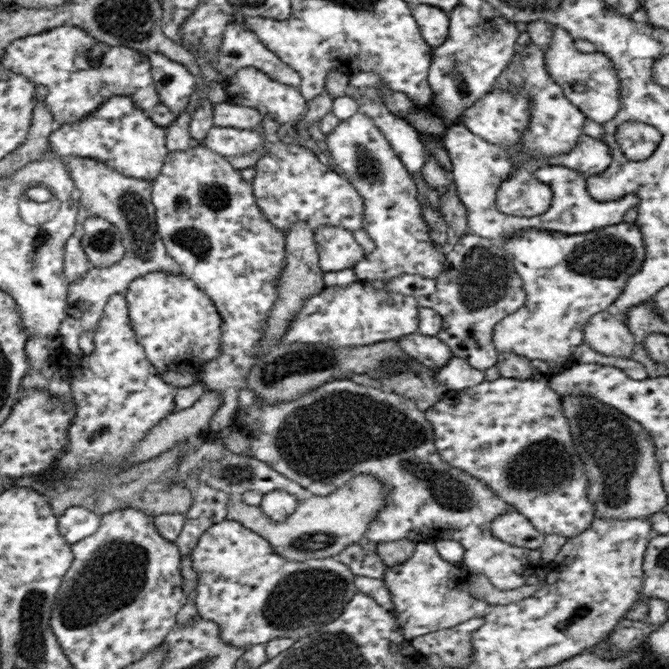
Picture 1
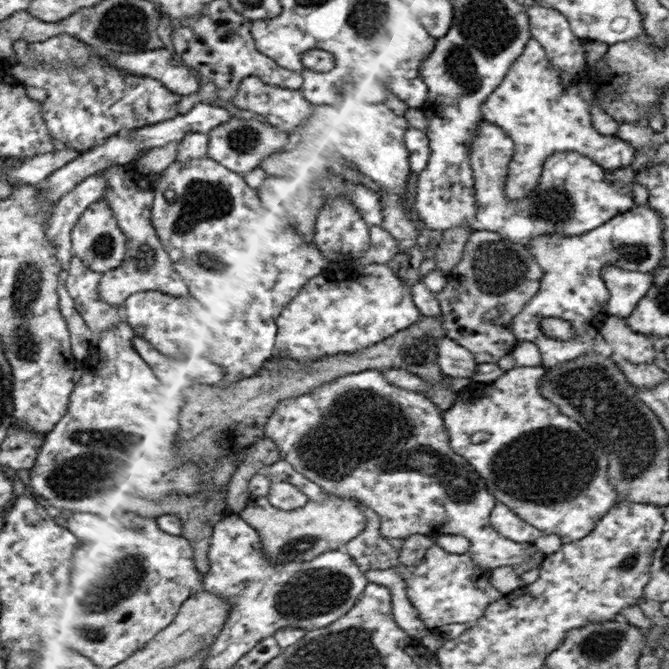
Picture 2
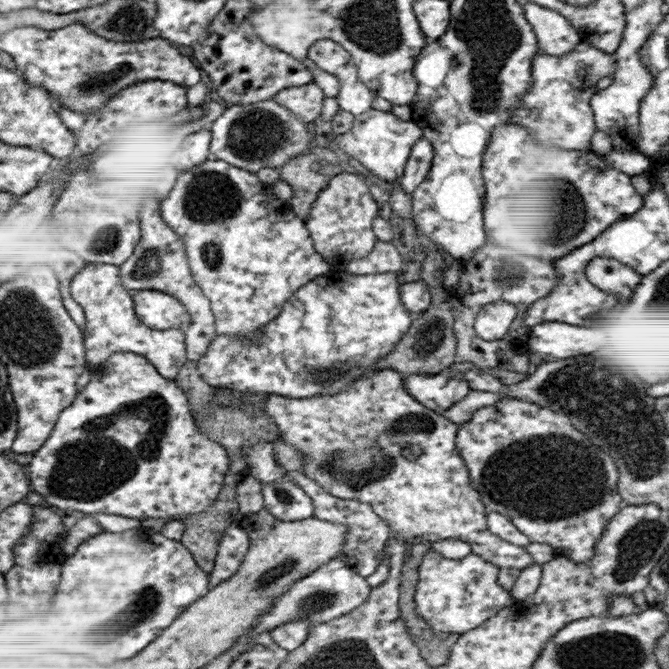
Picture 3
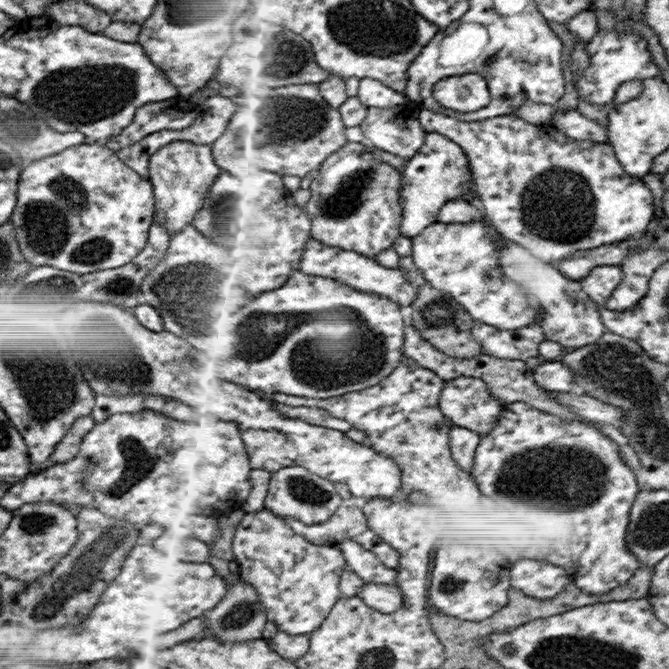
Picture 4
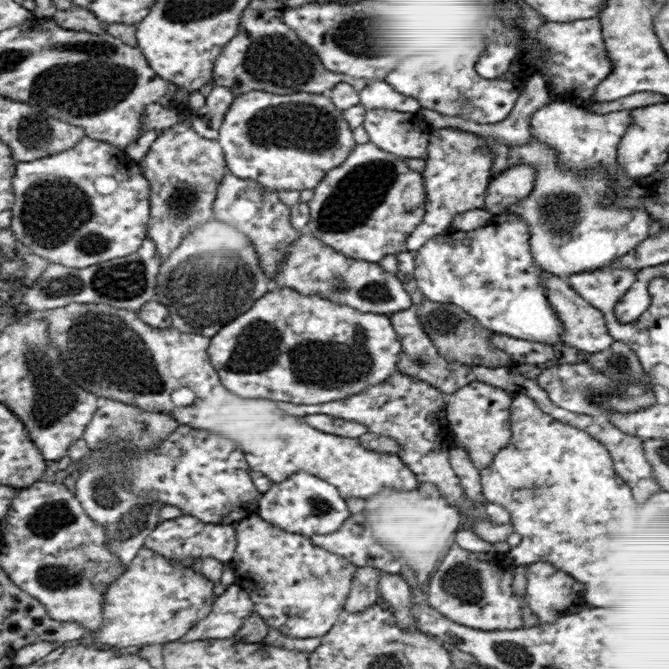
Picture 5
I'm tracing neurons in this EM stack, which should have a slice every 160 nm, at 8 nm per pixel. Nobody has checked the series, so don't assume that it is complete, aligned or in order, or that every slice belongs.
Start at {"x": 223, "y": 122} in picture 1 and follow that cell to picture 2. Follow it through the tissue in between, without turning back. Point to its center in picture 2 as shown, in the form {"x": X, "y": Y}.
{"x": 120, "y": 149}

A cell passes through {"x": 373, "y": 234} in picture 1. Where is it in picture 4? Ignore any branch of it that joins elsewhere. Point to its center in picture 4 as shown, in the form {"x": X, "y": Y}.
{"x": 395, "y": 129}

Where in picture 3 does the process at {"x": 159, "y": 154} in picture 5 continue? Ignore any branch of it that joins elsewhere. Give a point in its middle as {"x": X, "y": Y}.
{"x": 195, "y": 149}

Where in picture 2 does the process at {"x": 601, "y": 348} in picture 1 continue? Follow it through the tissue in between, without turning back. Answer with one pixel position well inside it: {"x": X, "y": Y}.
{"x": 628, "y": 346}

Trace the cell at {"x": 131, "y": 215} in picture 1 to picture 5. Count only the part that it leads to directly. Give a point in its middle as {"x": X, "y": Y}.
{"x": 213, "y": 275}

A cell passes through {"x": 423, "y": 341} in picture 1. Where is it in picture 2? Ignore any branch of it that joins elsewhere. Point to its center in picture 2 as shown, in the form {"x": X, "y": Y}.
{"x": 454, "y": 362}

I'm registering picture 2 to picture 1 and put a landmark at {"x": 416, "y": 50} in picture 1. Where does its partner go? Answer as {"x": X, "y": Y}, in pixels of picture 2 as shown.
{"x": 418, "y": 43}

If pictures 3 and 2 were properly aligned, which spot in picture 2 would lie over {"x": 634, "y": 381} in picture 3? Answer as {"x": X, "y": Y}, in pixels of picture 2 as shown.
{"x": 637, "y": 375}

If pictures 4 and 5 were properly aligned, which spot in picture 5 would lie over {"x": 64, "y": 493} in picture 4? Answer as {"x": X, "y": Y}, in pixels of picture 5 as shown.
{"x": 65, "y": 486}

